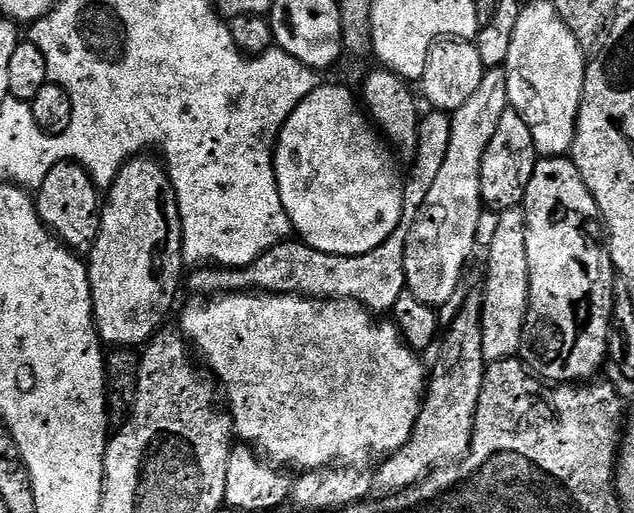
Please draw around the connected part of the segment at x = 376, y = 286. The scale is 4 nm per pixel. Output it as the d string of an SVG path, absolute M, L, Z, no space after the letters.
M427 110L420 115L419 118L419 141L415 147L415 155L411 168L411 177L406 177L403 185L403 217L397 226L397 230L393 230L393 234L389 234L389 238L385 238L385 242L381 242L381 246L377 246L373 250L369 250L360 256L334 256L333 254L325 254L321 250L313 250L308 244L302 242L284 242L269 249L264 256L257 258L248 266L248 268L220 268L218 266L199 266L194 269L195 272L190 273L189 284L191 280L192 293L202 294L204 297L210 298L216 294L226 294L229 292L245 292L248 290L258 290L260 292L277 292L280 294L302 294L320 300L356 300L358 304L362 304L368 312L372 314L380 314L379 312L390 313L394 309L395 303L399 295L404 292L407 287L405 274L405 246L409 237L410 227L421 215L420 208L425 202L426 195L433 187L437 174L441 171L441 166L445 163L445 156L449 151L451 128L451 116L448 113L438 110Z

